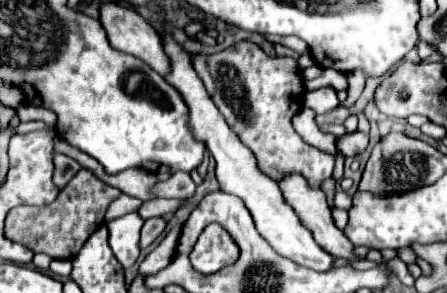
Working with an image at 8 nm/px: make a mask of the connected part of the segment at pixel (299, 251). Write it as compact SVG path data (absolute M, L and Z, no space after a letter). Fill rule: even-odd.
M161 32L161 40L163 40L163 50L165 50L165 54L171 62L171 68L169 68L169 74L165 74L165 80L185 100L185 104L189 108L189 128L191 128L195 140L203 142L207 146L207 150L213 154L213 158L217 162L215 174L217 174L217 180L221 184L221 190L229 192L229 194L235 194L245 202L247 210L253 216L257 232L271 244L271 248L277 254L281 254L283 258L293 260L299 266L305 266L305 268L311 268L311 270L317 270L317 272L331 270L333 256L327 254L321 246L317 246L317 242L311 238L311 232L299 222L299 218L291 210L291 206L287 206L287 202L283 202L283 196L279 194L277 182L273 178L269 178L265 172L259 170L255 154L237 138L237 134L225 122L221 112L215 108L215 104L209 98L201 78L195 74L195 70L191 66L189 54L173 40L171 34Z

